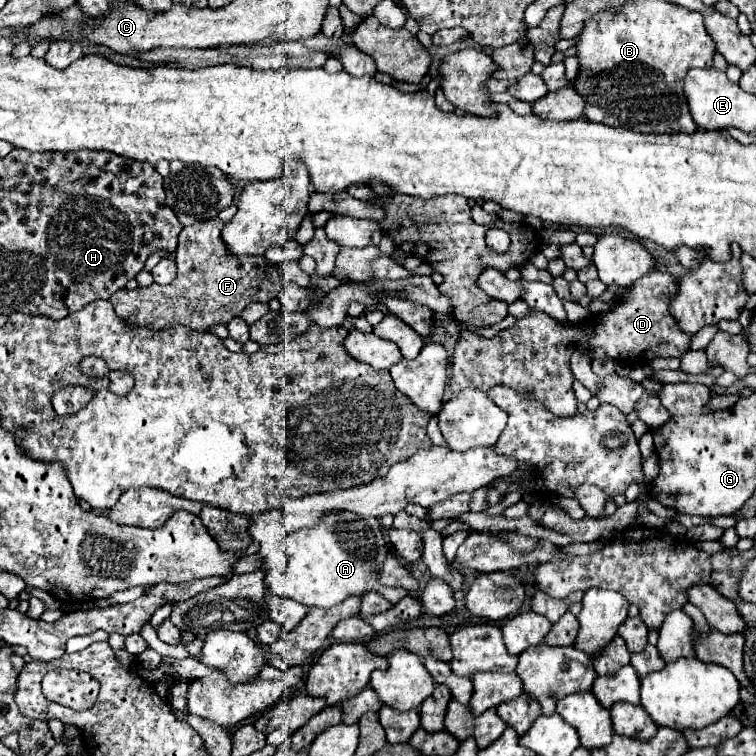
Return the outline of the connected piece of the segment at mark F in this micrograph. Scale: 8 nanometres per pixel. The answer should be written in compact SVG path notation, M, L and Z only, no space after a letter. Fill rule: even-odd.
M219 217L199 221L195 225L183 227L179 233L179 245L177 245L177 279L169 285L149 285L149 287L137 287L137 289L121 289L111 295L111 303L119 317L131 327L147 327L151 331L163 331L173 329L175 325L187 325L195 331L209 331L213 325L227 325L233 317L241 315L247 303L267 303L273 297L281 293L283 287L283 271L277 263L265 259L265 257L243 257L237 259L231 255L223 241L221 241L221 229L223 221Z

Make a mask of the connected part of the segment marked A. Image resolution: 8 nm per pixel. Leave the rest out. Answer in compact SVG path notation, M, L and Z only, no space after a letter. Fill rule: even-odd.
M269 509L251 517L251 539L259 543L259 557L263 561L265 585L271 593L295 599L307 607L329 609L349 595L363 595L365 591L379 591L391 603L407 595L403 587L383 587L375 571L383 563L387 541L383 541L381 525L375 517L359 517L357 513L331 511L323 513L315 527L289 531L289 521L279 509ZM280 554L287 557L287 567L280 570Z

